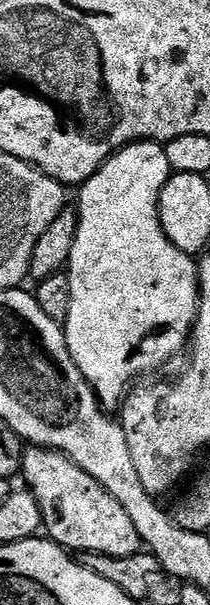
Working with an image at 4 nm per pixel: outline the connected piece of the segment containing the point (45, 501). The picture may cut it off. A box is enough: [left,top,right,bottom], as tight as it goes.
[19,446,143,556]

